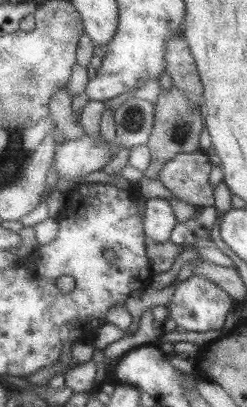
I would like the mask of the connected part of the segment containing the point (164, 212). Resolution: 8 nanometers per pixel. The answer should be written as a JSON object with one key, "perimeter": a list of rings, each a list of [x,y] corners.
{"perimeter":[[[145,199],[145,213],[142,227],[145,237],[159,244],[165,244],[176,220],[173,211],[168,207],[166,199]]]}

